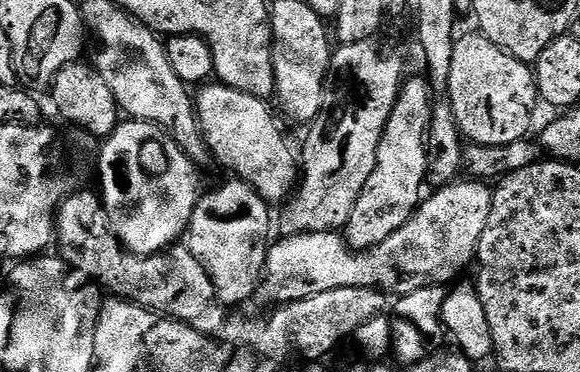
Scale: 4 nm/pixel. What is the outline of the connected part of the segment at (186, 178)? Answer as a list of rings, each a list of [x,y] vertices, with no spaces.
[[[129,118],[123,119],[119,123],[118,128],[111,136],[105,137],[104,143],[101,145],[98,153],[98,167],[96,169],[97,179],[102,179],[102,188],[100,187],[100,195],[102,198],[102,205],[106,207],[106,219],[110,221],[110,229],[114,232],[114,236],[121,242],[123,249],[127,252],[135,252],[138,256],[151,256],[157,252],[163,252],[166,248],[177,245],[178,240],[187,235],[190,227],[190,219],[194,213],[194,207],[198,204],[200,189],[198,189],[198,172],[194,161],[187,158],[184,150],[180,150],[180,146],[173,138],[162,131],[155,124],[148,120],[132,120]]]

